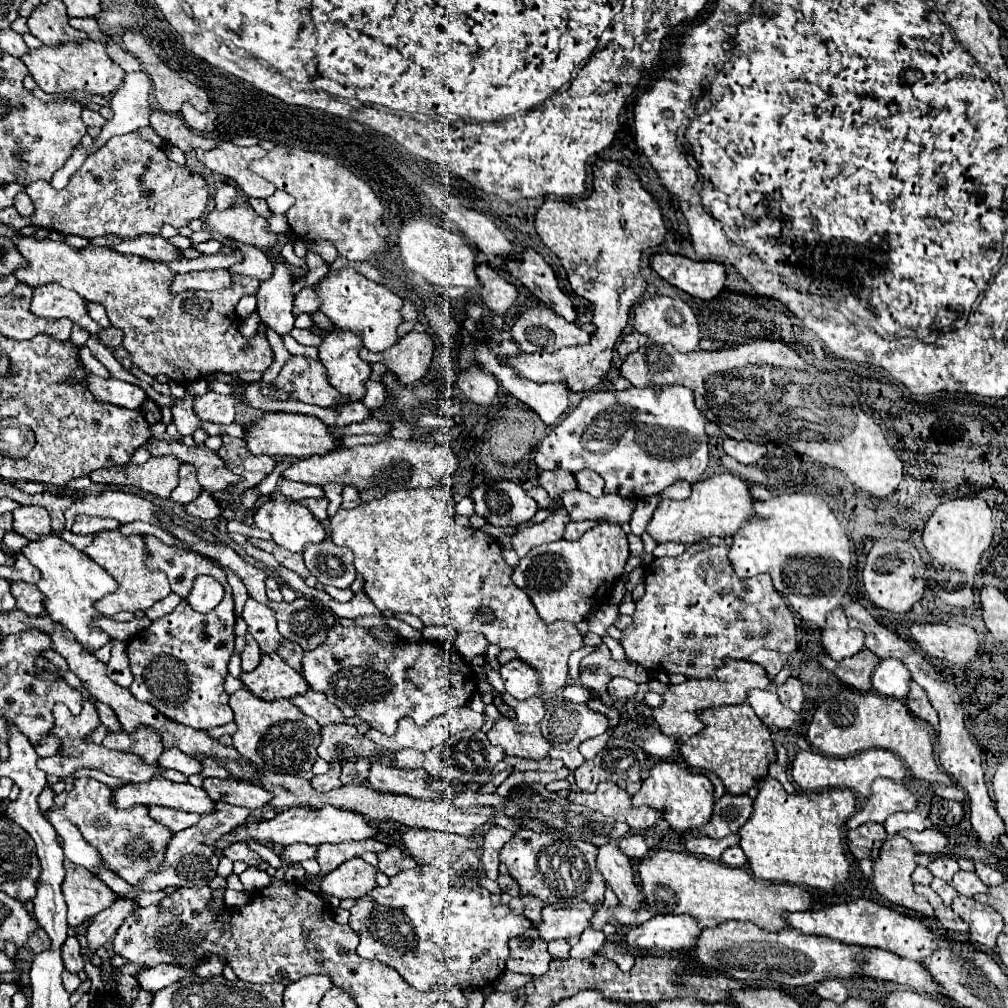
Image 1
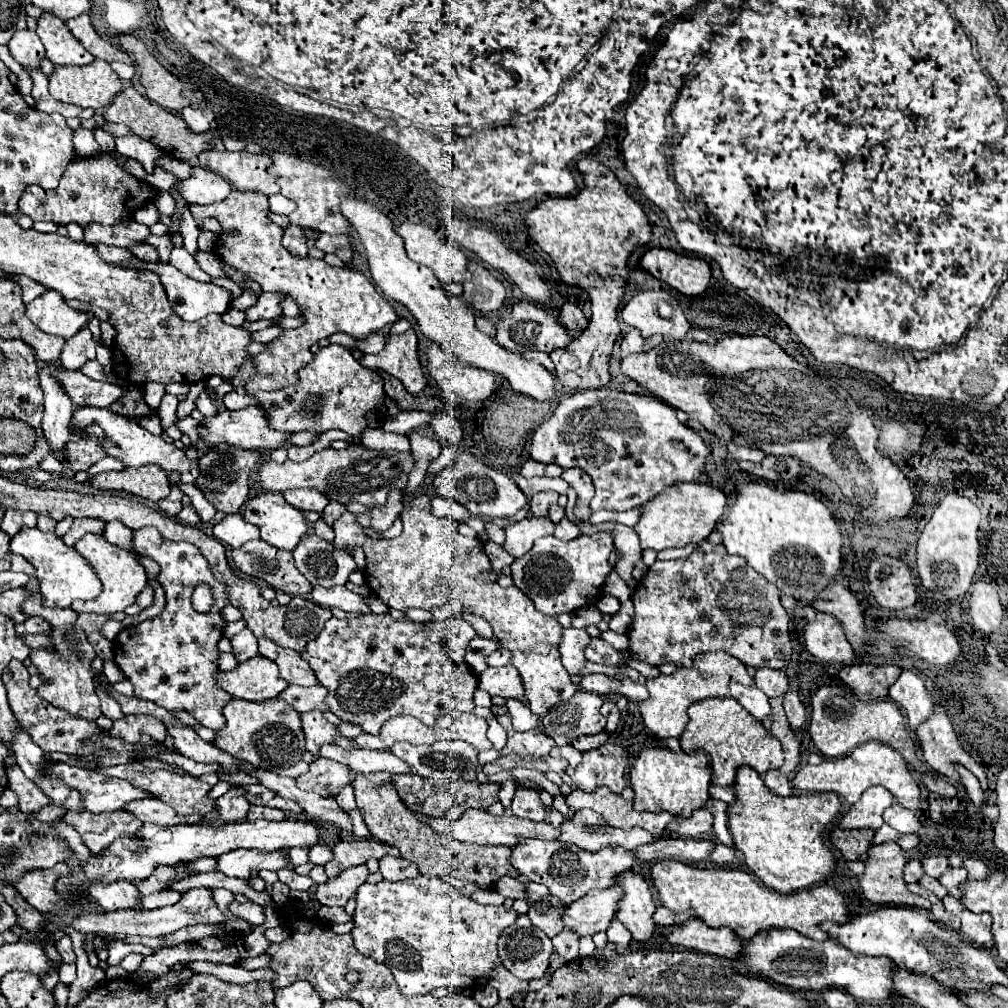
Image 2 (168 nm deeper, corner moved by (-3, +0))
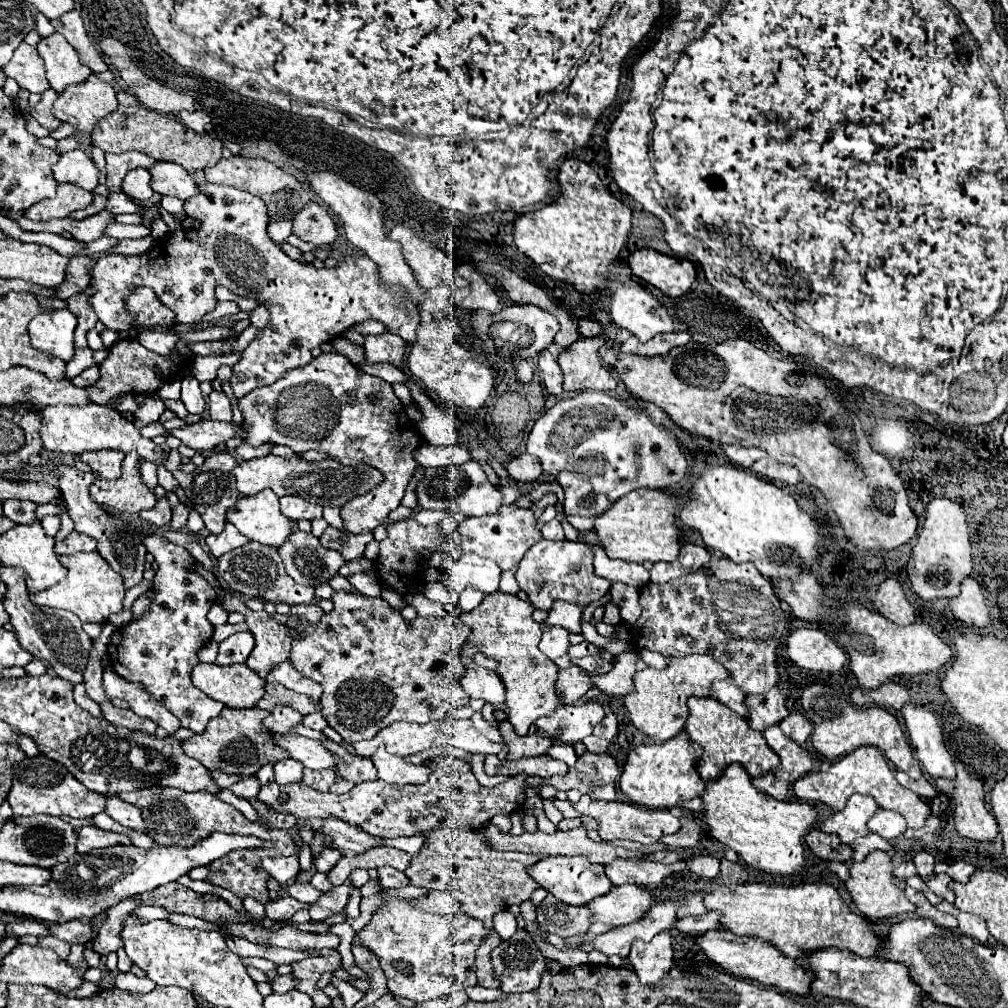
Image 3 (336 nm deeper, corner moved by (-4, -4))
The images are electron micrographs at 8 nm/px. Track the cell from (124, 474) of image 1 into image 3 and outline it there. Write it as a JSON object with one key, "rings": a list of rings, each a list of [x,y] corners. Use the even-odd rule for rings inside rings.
{"rings":[[[135,451],[127,453],[123,459],[123,473],[119,479],[101,479],[89,487],[89,495],[95,503],[113,507],[121,513],[141,513],[143,509],[151,509],[157,503],[153,489],[149,489],[141,481],[141,473],[137,467],[139,455]]]}

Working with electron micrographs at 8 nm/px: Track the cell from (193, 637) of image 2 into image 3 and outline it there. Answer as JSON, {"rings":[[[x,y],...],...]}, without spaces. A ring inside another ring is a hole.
{"rings":[[[147,535],[143,543],[159,563],[159,571],[153,579],[157,595],[147,615],[123,625],[111,637],[107,649],[111,669],[123,679],[143,685],[153,699],[177,715],[183,727],[203,733],[209,721],[225,707],[221,701],[209,699],[191,681],[191,669],[199,665],[197,651],[211,641],[215,631],[207,613],[215,605],[217,595],[211,583],[193,571],[197,561],[185,547],[173,545],[159,535]]]}

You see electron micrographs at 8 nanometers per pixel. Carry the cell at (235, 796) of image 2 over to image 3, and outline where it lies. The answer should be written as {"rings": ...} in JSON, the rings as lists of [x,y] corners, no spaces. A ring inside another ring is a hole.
{"rings":[[[245,777],[245,779],[241,779],[241,781],[237,781],[235,785],[231,785],[229,787],[237,797],[245,797],[245,799],[249,799],[249,797],[255,797],[257,793],[259,793],[259,781],[255,779],[255,777]]]}

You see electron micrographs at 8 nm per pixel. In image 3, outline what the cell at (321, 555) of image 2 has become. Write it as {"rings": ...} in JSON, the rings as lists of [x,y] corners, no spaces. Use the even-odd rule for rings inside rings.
{"rings":[[[295,531],[283,547],[279,547],[287,575],[295,579],[295,583],[317,587],[321,583],[329,583],[335,575],[339,575],[339,567],[345,565],[345,559],[339,551],[327,549],[313,533]]]}

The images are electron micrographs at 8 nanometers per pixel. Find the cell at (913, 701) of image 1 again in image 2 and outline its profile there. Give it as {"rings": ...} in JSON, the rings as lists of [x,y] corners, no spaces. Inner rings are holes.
{"rings":[[[938,705],[932,713],[932,717],[918,727],[918,741],[924,753],[924,761],[940,775],[946,775],[948,779],[954,779],[960,783],[960,775],[956,773],[956,763],[964,765],[968,771],[972,771],[982,789],[984,789],[984,803],[988,803],[988,781],[986,773],[980,763],[972,761],[972,757],[962,749],[960,741],[954,735],[954,729],[950,725],[950,719],[946,717],[944,709]]]}

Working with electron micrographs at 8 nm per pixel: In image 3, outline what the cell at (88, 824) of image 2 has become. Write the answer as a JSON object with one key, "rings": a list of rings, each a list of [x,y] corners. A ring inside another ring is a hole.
{"rings":[[[85,825],[77,829],[77,851],[79,853],[87,853],[91,849],[99,849],[99,847],[109,847],[115,843],[131,843],[131,839],[123,833],[111,833],[111,831],[103,831],[95,825]]]}

